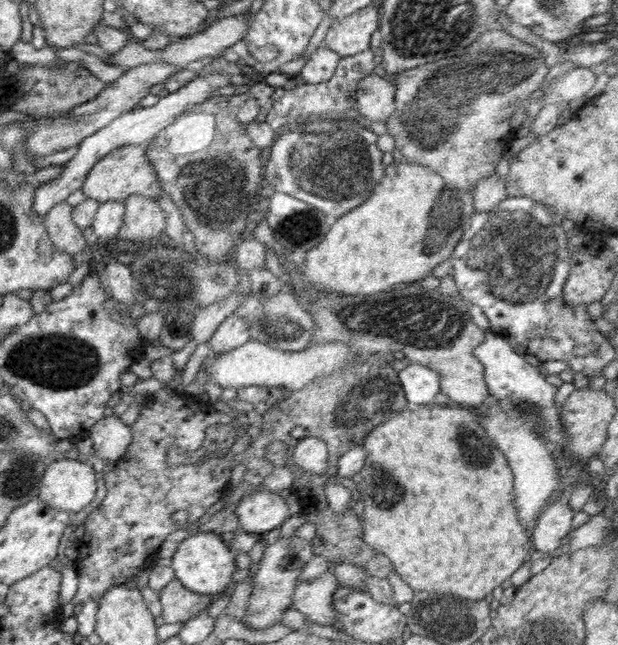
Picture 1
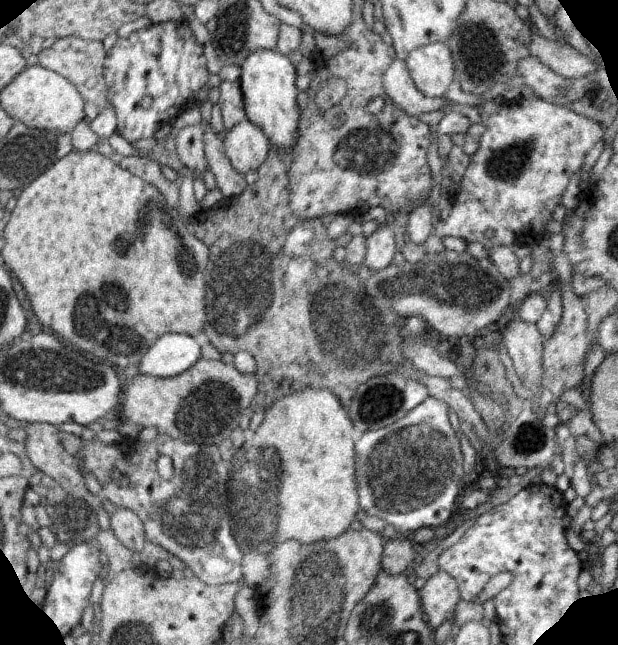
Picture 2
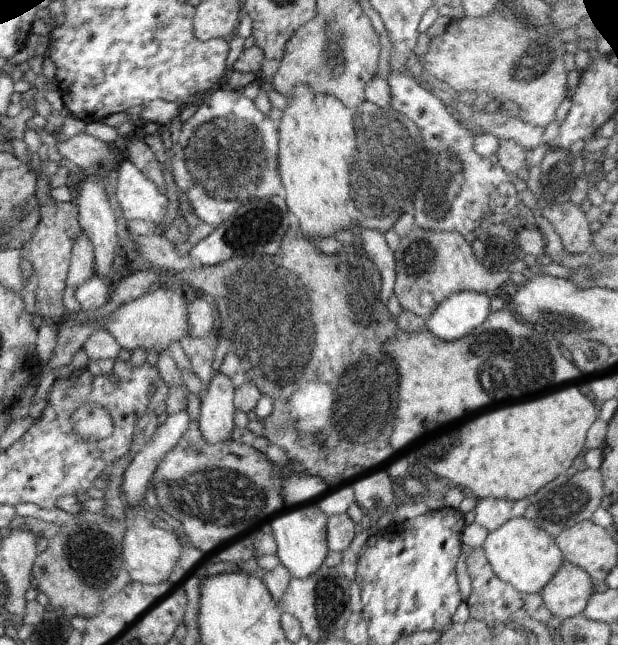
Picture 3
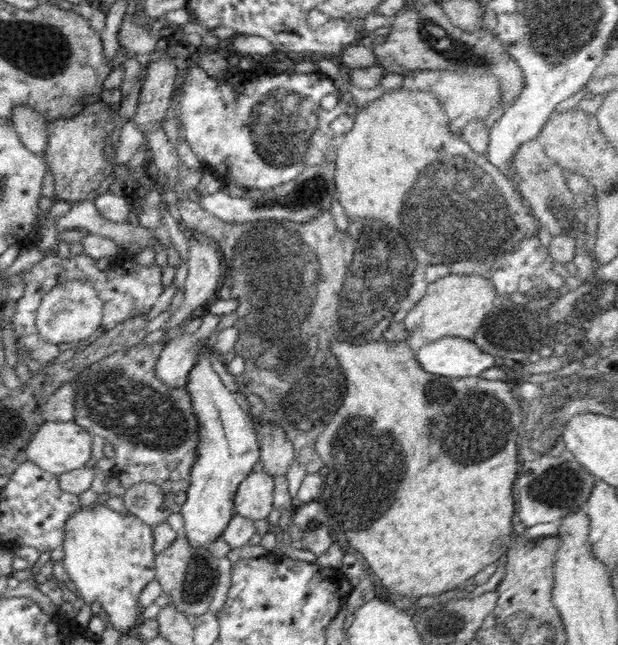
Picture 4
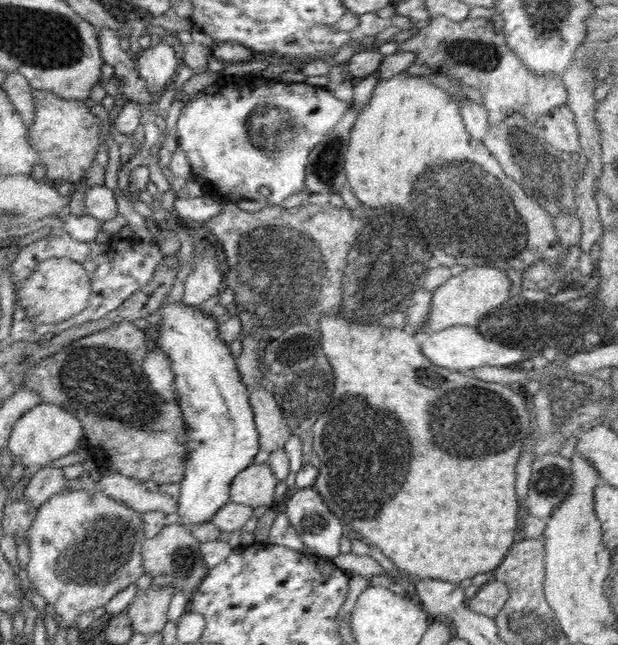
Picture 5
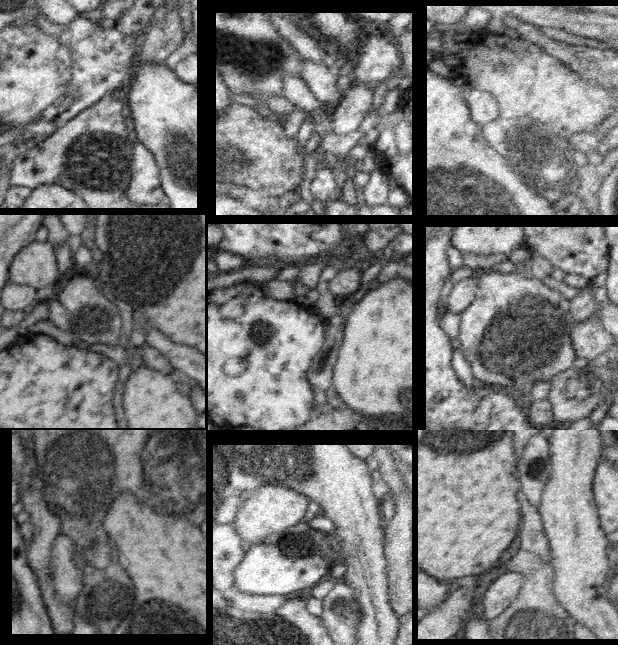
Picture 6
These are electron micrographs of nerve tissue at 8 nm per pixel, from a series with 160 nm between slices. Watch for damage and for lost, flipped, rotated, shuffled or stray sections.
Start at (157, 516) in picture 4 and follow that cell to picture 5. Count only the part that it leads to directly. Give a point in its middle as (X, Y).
(119, 487)

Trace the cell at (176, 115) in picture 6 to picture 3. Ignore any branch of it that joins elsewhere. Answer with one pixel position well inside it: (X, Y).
(298, 522)

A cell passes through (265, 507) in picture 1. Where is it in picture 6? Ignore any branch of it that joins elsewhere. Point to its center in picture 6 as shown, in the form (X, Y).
(36, 267)

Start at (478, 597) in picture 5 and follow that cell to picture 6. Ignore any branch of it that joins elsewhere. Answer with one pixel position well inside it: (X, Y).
(502, 593)

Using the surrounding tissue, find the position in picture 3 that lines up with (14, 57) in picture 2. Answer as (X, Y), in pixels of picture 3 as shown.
(555, 605)

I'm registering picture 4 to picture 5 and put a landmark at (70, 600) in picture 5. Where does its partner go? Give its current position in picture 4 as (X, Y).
(92, 587)

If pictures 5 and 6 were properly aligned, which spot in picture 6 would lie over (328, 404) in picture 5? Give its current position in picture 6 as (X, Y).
(133, 613)

